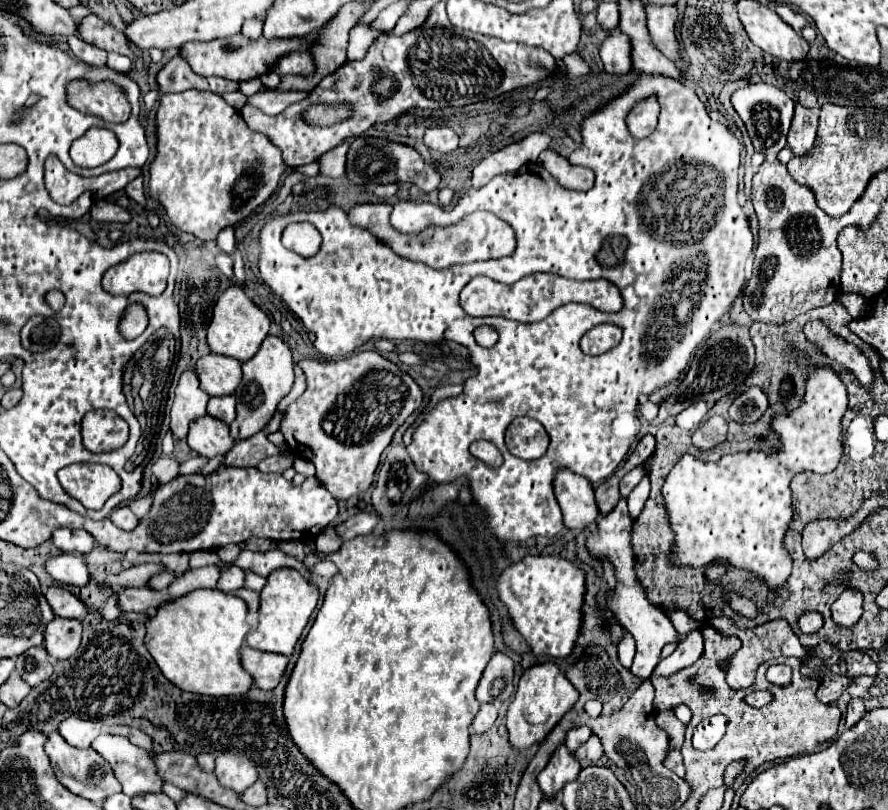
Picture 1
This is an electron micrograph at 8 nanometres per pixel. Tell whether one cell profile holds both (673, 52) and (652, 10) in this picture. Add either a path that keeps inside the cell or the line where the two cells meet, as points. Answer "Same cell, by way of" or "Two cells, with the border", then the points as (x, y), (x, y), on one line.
Same cell, by way of (658, 31)

